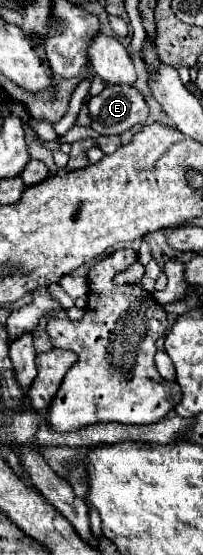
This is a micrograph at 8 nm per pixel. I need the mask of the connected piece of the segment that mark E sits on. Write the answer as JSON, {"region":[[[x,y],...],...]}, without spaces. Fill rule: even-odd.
{"region":[[[105,87],[101,95],[91,97],[91,127],[99,135],[121,135],[147,119],[149,107],[135,87]]]}

